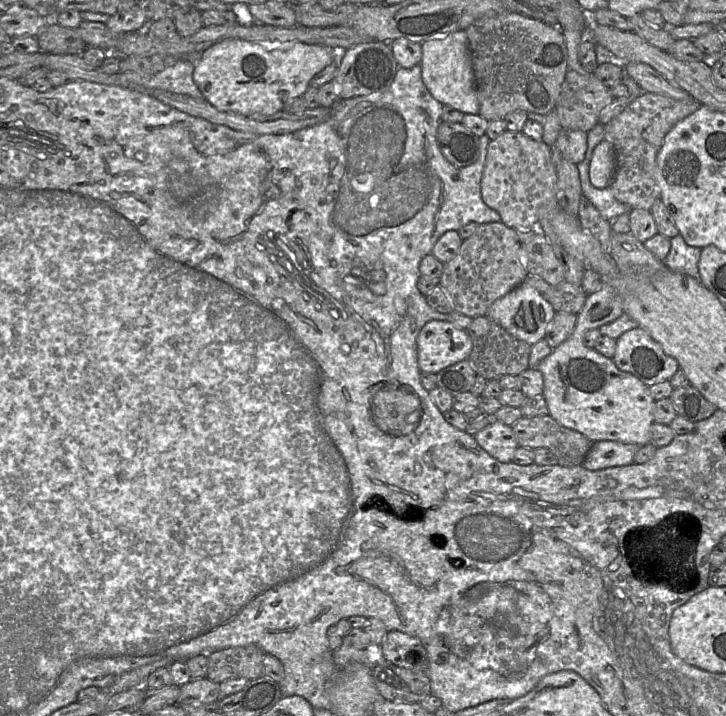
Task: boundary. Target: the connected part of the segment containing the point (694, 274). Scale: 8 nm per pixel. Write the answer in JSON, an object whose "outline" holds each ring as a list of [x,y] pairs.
{"outline":[[[681,235],[670,239],[671,248],[664,259],[664,265],[672,271],[690,276],[700,282],[698,262],[701,248],[689,246]]]}

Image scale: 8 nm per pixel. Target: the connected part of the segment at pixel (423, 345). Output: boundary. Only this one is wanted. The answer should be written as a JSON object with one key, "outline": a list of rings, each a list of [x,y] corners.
{"outline":[[[431,320],[427,322],[416,337],[416,358],[421,372],[437,374],[442,369],[469,358],[472,339],[464,328],[458,328],[450,321]]]}

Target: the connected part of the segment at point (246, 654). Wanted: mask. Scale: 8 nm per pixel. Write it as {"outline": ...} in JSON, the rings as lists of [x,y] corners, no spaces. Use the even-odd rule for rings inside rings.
{"outline":[[[258,646],[229,647],[208,655],[207,679],[222,683],[231,678],[248,680],[263,676],[266,652]]]}

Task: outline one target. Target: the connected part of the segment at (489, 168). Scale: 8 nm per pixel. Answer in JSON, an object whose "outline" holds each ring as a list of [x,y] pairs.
{"outline":[[[505,130],[497,138],[490,140],[486,163],[481,179],[483,202],[499,213],[501,222],[513,229],[537,229],[540,209],[550,202],[556,192],[557,168],[552,162],[551,147],[520,132]]]}

